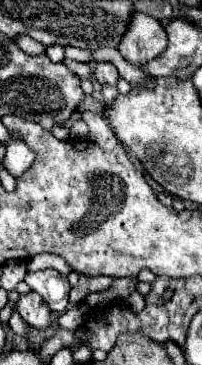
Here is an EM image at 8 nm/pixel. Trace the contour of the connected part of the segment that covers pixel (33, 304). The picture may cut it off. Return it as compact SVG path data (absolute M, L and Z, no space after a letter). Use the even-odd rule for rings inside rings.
M29 292L29 294L21 294L19 300L17 300L17 310L21 314L21 318L35 326L35 328L47 328L49 326L49 316L51 316L51 310L47 308L47 304L43 304L43 300L35 294L35 292Z

